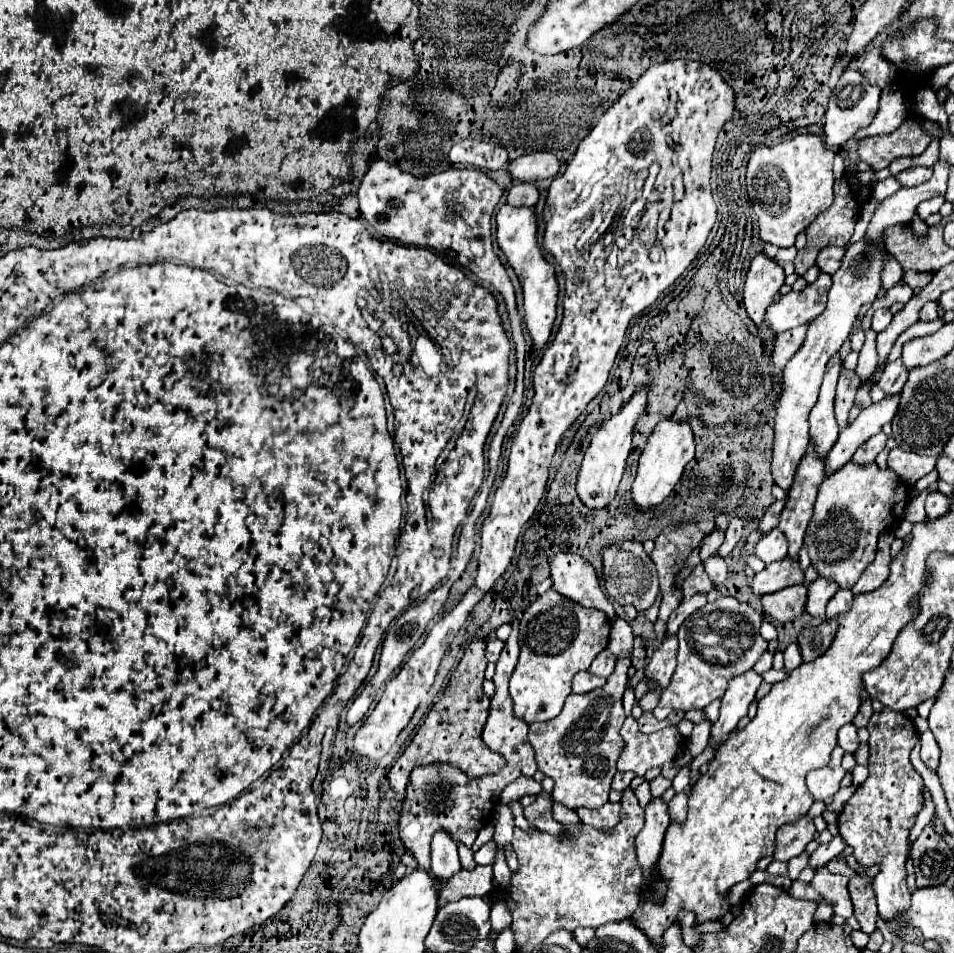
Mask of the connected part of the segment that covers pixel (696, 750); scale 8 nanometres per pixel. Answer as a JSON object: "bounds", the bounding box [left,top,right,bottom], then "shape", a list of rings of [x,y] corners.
{"bounds":[687,720,711,758],"shape":[[[705,720],[701,724],[695,724],[691,736],[687,738],[687,752],[693,758],[699,756],[707,748],[707,744],[709,744],[709,728],[711,728],[711,722],[709,720]]]}

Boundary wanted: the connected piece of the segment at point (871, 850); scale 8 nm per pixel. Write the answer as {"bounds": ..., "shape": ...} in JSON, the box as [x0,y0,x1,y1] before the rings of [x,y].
{"bounds":[837,708,923,920],"shape":[[[883,708],[869,720],[869,776],[855,790],[855,794],[843,806],[837,826],[839,836],[851,846],[853,856],[859,864],[877,864],[879,872],[873,878],[873,892],[877,896],[879,914],[883,920],[897,918],[901,910],[909,906],[909,888],[905,862],[911,852],[909,832],[915,824],[917,814],[923,810],[923,778],[911,766],[909,752],[919,742],[919,734],[913,720],[903,712]]]}

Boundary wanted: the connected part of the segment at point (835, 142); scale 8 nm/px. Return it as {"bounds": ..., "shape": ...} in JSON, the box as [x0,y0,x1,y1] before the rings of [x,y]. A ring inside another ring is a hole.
{"bounds":[823,68,881,150],"shape":[[[847,68],[843,76],[839,78],[833,94],[829,96],[829,104],[825,112],[825,126],[823,126],[827,146],[833,150],[839,150],[849,140],[853,140],[861,128],[867,128],[877,114],[879,96],[881,96],[881,90],[877,86],[871,86],[857,70]]]}

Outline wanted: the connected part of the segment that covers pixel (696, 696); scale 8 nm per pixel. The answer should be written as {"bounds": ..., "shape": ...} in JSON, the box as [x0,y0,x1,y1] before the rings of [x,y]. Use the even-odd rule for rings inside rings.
{"bounds":[653,596,767,720],"shape":[[[721,596],[715,602],[707,603],[705,607],[701,609],[701,612],[705,612],[705,615],[709,615],[714,611],[737,613],[739,611],[751,624],[753,628],[753,642],[751,646],[747,646],[739,656],[737,656],[737,662],[729,662],[729,664],[711,664],[707,662],[697,650],[695,646],[685,638],[683,630],[679,634],[679,654],[677,654],[677,668],[675,668],[675,674],[669,682],[669,686],[665,688],[661,700],[659,700],[659,706],[653,710],[655,718],[657,720],[665,720],[665,716],[669,716],[673,710],[703,710],[705,706],[709,706],[715,698],[721,698],[725,694],[725,688],[727,688],[727,682],[733,678],[733,676],[739,676],[747,670],[753,668],[753,664],[763,656],[763,652],[767,650],[767,642],[759,636],[759,629],[761,626],[761,614],[751,608],[747,603],[740,603],[736,598],[731,596]]]}

